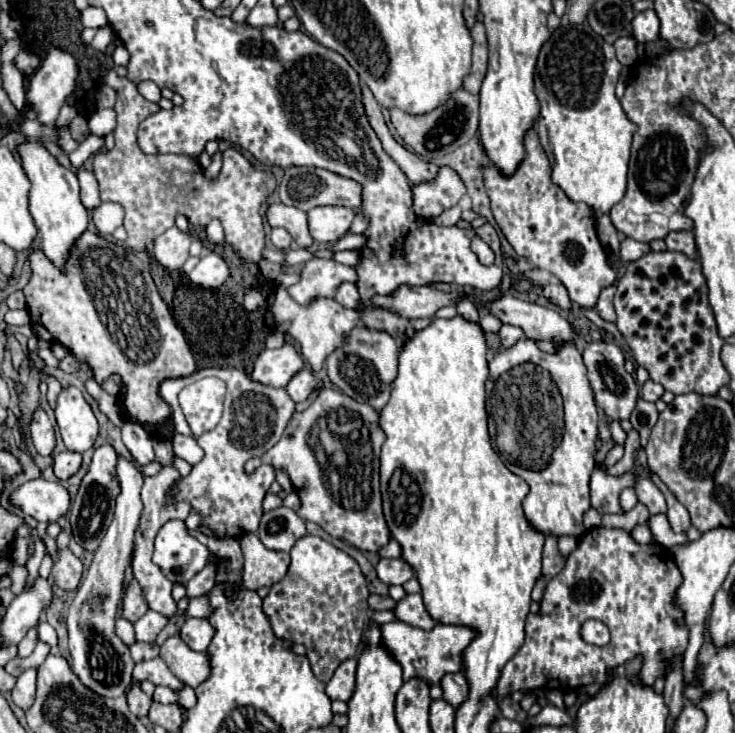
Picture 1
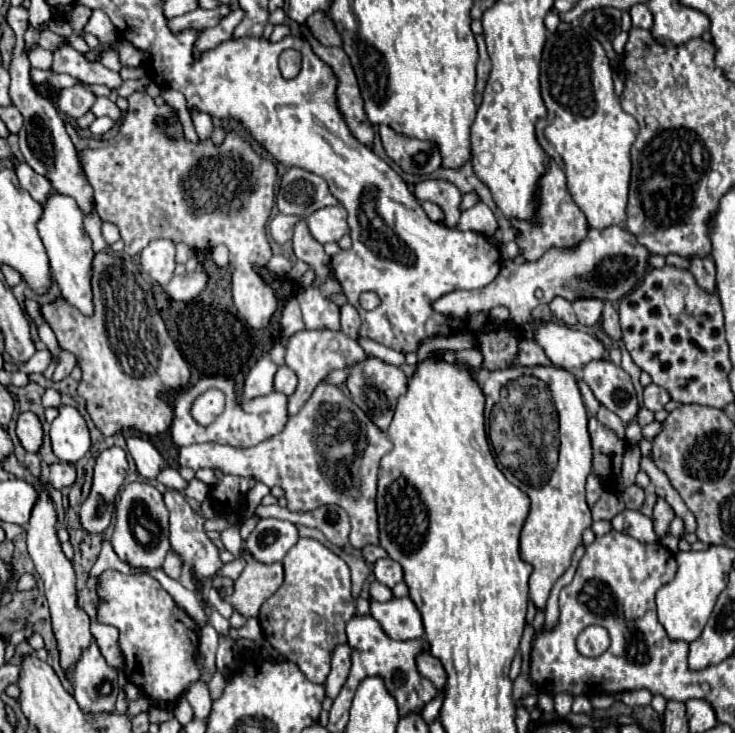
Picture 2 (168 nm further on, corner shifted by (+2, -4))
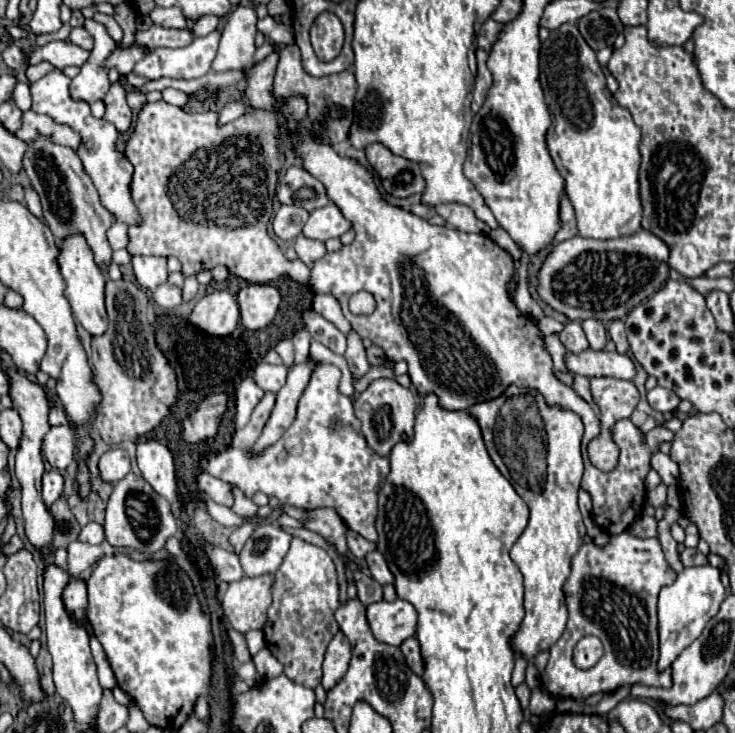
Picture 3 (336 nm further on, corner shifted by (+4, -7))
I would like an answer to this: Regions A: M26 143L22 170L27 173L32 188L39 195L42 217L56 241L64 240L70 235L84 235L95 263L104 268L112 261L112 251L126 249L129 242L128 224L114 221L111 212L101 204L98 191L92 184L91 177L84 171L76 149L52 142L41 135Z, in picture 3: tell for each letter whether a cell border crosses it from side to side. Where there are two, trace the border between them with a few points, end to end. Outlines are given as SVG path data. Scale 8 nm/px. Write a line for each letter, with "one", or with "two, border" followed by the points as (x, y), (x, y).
A: two, border (114, 221), (105, 233), (112, 250)

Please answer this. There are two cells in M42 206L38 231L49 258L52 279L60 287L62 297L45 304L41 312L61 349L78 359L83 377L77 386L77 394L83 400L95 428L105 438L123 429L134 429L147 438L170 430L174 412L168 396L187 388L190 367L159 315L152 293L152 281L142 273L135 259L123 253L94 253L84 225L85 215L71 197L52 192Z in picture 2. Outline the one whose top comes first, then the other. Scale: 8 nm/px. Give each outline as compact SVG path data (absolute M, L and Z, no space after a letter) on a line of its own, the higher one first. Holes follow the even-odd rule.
M51 193L45 201L38 231L49 258L52 279L56 281L62 298L87 317L94 314L92 293L92 241L84 225L84 213L71 197Z
M106 251L94 255L91 285L94 303L94 314L91 317L78 312L62 297L41 308L61 349L78 359L83 374L77 386L79 399L83 400L95 428L105 438L120 433L123 429L134 429L147 438L170 430L174 412L168 396L187 388L190 383L190 367L159 315L152 293L152 281L142 273L135 259L123 253Z

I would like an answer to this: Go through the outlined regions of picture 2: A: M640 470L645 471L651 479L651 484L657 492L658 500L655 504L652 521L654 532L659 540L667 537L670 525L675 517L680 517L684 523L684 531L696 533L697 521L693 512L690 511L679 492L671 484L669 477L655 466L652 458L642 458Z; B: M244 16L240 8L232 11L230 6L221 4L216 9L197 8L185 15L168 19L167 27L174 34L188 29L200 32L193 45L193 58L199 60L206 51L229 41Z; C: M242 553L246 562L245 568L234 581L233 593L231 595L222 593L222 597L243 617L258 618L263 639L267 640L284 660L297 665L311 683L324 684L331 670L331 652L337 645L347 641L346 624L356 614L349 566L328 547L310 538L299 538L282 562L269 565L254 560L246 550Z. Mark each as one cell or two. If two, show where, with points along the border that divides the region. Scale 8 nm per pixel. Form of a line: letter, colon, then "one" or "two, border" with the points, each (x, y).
A: two, border (658, 498), (662, 498), (671, 507), (676, 516)
B: two, border (231, 11), (219, 22), (200, 32)
C: two, border (282, 562), (282, 582), (260, 607), (258, 618)

